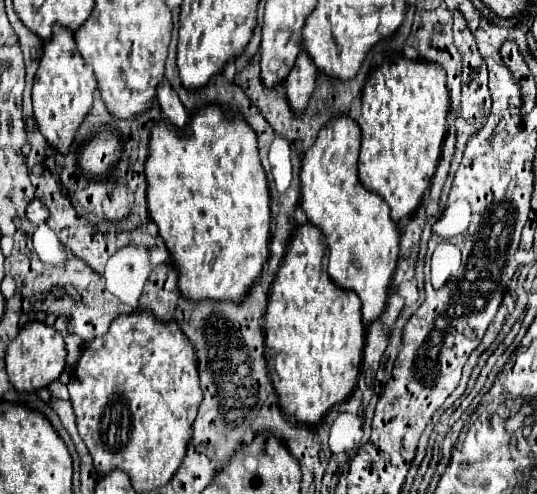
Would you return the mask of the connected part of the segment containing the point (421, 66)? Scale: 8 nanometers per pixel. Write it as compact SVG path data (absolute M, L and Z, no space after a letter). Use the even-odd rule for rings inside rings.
M401 54L391 56L367 78L361 102L363 110L357 120L363 132L359 156L359 180L367 190L379 194L387 202L387 206L391 208L391 218L399 222L401 218L411 216L417 210L437 170L441 146L447 132L447 114L451 108L443 68L439 64L431 64L425 60L407 60Z

